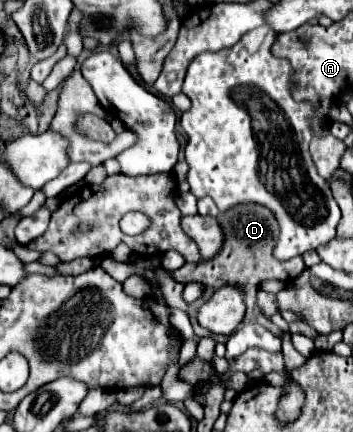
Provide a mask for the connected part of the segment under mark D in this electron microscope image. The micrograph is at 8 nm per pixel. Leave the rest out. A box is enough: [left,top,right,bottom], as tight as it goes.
[173,205,305,369]

